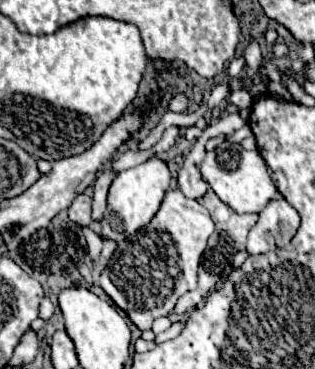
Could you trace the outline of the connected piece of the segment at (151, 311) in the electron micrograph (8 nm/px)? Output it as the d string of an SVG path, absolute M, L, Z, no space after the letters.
M179 190L167 192L159 212L149 222L149 226L143 226L141 230L131 234L131 238L125 238L123 242L117 244L115 254L111 256L107 268L101 274L101 288L129 316L129 320L139 330L149 330L155 318L167 316L173 310L175 302L185 292L197 286L197 266L213 230L215 230L215 224L205 206L201 206L197 200L185 198Z

